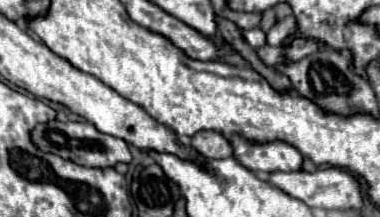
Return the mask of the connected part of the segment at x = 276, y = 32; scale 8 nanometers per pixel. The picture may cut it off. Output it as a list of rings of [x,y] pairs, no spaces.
[[[287,16],[283,20],[279,20],[269,32],[267,32],[267,44],[269,46],[279,46],[287,36],[295,34],[297,30],[297,20],[293,16]]]

